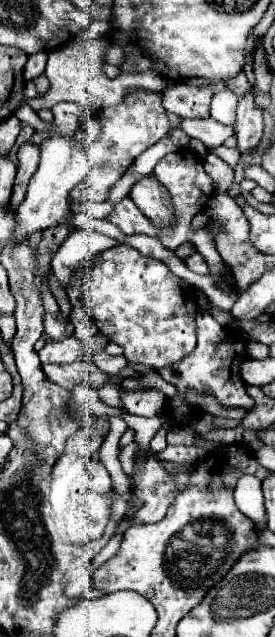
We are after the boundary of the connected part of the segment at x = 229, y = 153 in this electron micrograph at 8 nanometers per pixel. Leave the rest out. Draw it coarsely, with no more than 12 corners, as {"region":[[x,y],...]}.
{"region":[[221,145],[211,150],[235,169],[241,157],[236,146]]}

